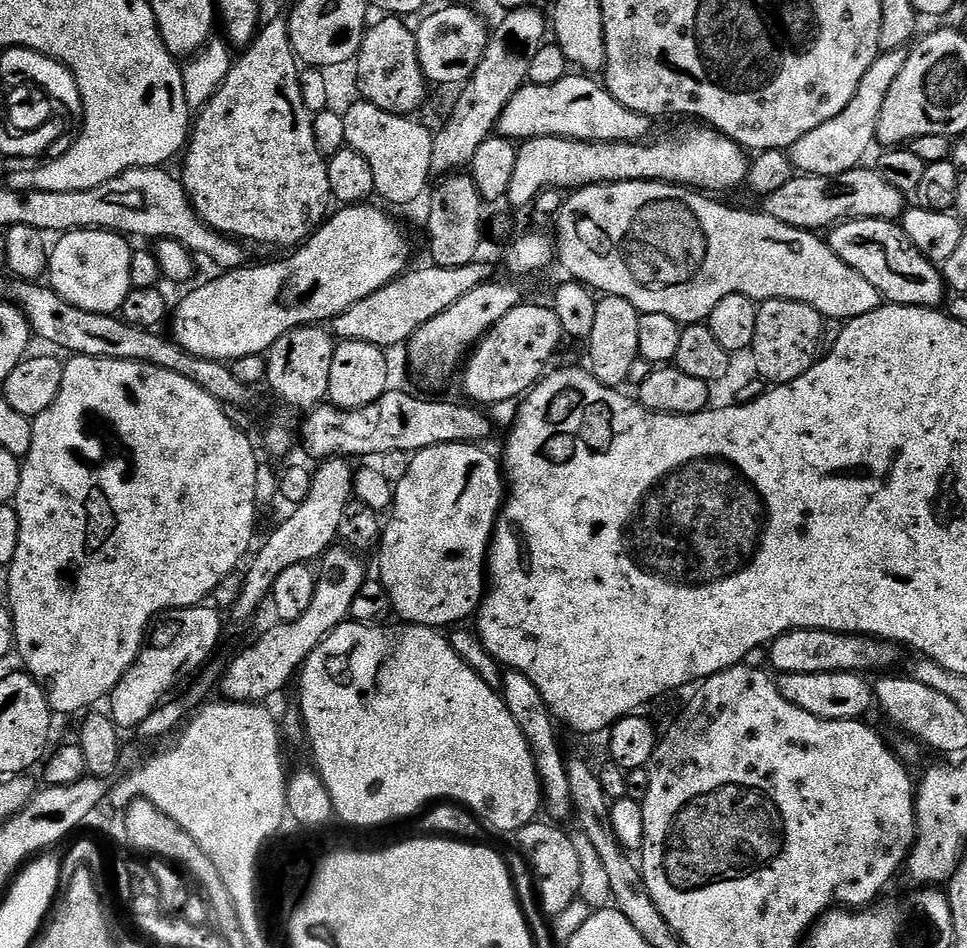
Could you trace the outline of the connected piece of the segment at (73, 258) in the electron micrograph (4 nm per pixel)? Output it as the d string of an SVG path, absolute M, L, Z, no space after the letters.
M80 228L77 232L66 232L59 237L57 244L53 243L50 248L48 258L48 270L46 273L47 283L60 297L66 302L70 302L70 306L78 306L78 310L90 310L90 314L106 314L107 316L119 313L122 302L126 302L126 294L130 294L134 287L132 281L132 248L127 239L118 232L106 232L102 228Z

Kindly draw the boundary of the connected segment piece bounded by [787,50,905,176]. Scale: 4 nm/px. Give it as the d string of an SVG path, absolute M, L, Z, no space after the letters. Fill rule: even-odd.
M901 50L881 52L876 60L862 74L862 82L858 82L858 90L854 90L854 98L850 98L850 106L838 114L838 118L830 118L830 122L822 122L810 134L798 138L794 146L787 149L792 160L793 169L806 176L837 176L861 167L865 163L864 155L876 144L876 123L882 110L882 102L894 86L894 78L902 70L905 53Z

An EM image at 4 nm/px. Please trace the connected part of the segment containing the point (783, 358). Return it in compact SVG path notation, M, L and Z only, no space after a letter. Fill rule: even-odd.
M765 300L757 307L758 322L754 326L754 342L751 349L757 363L757 374L761 381L769 380L769 385L788 384L794 378L803 376L818 359L820 335L824 332L826 320L812 305L792 300Z

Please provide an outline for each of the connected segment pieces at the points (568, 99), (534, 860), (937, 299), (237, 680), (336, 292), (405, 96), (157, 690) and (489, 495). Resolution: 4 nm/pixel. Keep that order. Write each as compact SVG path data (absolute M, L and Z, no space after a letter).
M567 74L552 85L527 83L518 89L500 115L499 135L523 142L539 136L560 136L563 140L587 140L597 144L634 144L653 135L653 117L626 110L599 79L588 74Z
M533 822L515 833L514 840L520 843L528 864L532 867L532 876L536 879L536 892L540 895L540 904L544 907L545 917L562 914L570 902L578 899L581 867L578 864L577 851L567 831L552 822Z
M845 220L827 233L826 241L830 250L876 287L887 303L934 309L945 303L946 285L941 269L912 247L899 223L890 220Z
M334 546L321 559L318 568L315 592L309 609L299 619L281 621L270 632L255 637L249 648L244 648L222 672L223 695L237 704L268 702L288 683L293 683L297 674L308 661L308 655L319 646L337 626L347 621L351 615L354 595L364 584L368 574L353 551L342 546Z
M368 202L349 204L336 210L340 212L333 211L303 244L285 255L288 256L285 260L224 270L216 274L220 276L198 285L175 308L170 320L171 338L181 344L185 352L198 358L231 362L247 355L267 353L282 334L295 328L331 322L338 314L354 306L354 302L362 302L362 298L374 294L374 290L382 290L382 286L395 280L409 267L408 240L403 230L382 209L372 206Z
M385 15L364 33L364 41L355 60L358 66L358 86L367 103L396 116L416 114L428 96L429 85L418 62L416 33L398 16Z
M208 607L173 608L151 625L139 657L108 699L108 714L118 729L137 729L180 680L189 679L208 662L220 640L220 616Z
M439 444L433 448L427 448L415 453L408 464L408 469L404 472L404 477L394 484L394 495L392 507L387 522L383 525L380 533L378 553L380 552L380 573L378 579L380 585L386 590L386 594L392 603L392 612L400 615L399 618L405 624L421 624L427 628L444 630L447 624L451 626L459 625L467 618L475 617L480 601L484 599L486 591L486 565L488 562L488 545L492 542L492 529L496 525L496 519L500 516L500 509L503 508L506 499L506 481L502 471L502 464L487 452L487 447L480 444Z

